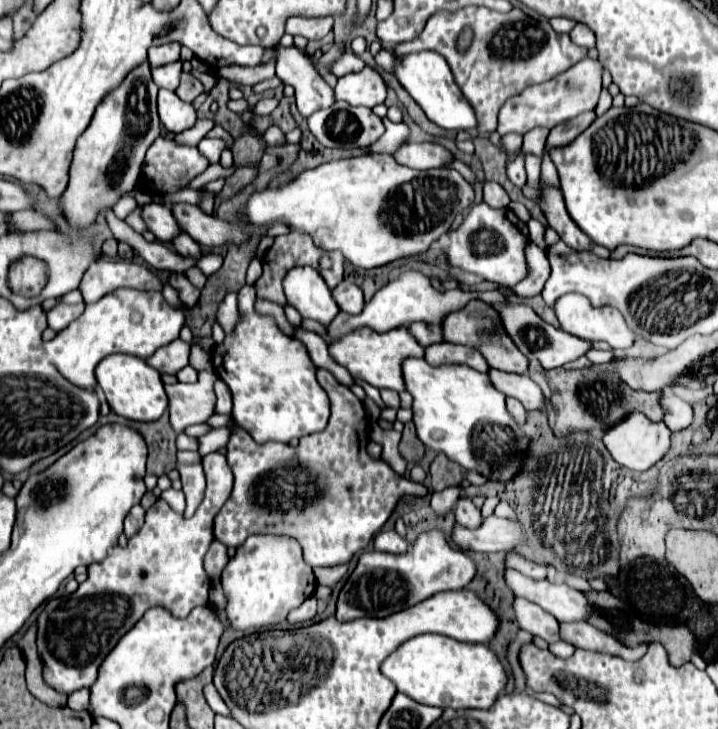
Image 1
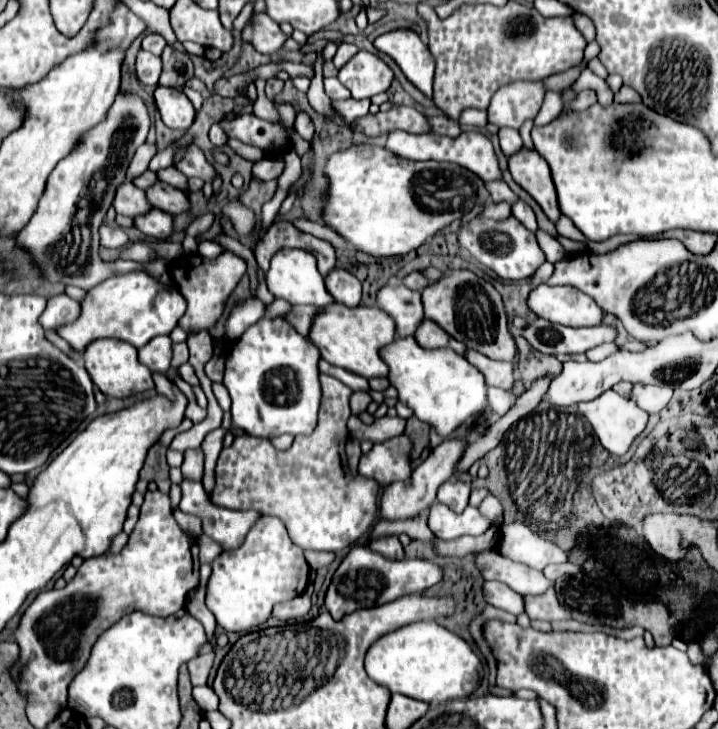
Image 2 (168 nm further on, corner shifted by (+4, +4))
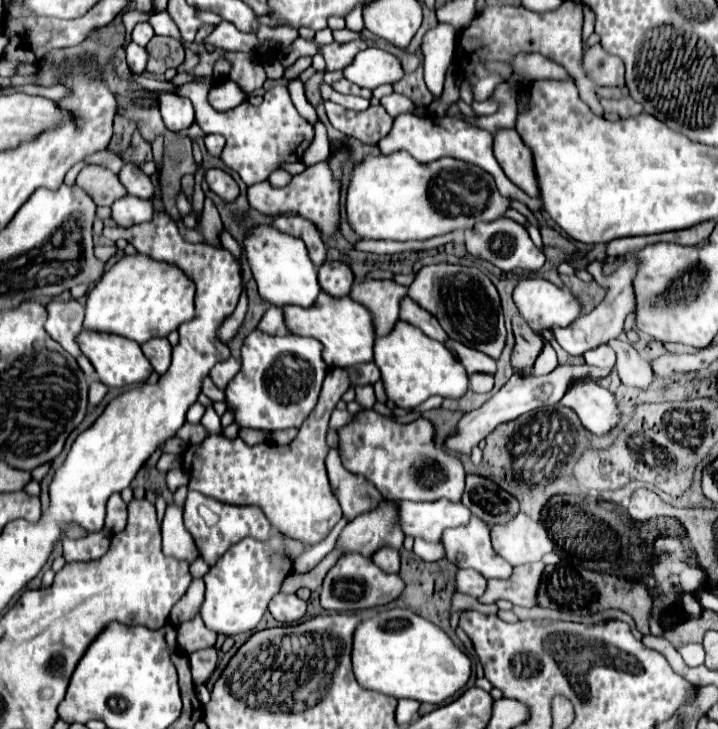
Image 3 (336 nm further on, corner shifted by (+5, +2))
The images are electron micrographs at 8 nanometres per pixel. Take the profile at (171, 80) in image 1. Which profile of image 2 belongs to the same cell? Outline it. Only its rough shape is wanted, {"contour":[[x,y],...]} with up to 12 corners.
{"contour":[[139,50],[135,70],[143,84],[157,84],[161,58]]}

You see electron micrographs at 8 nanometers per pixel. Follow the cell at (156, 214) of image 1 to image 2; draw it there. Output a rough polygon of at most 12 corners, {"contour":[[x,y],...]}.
{"contour":[[123,182],[113,198],[117,214],[133,218],[149,206],[143,190]]}

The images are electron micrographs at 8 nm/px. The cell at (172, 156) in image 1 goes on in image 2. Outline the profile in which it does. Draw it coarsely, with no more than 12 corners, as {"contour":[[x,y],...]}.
{"contour":[[197,146],[175,166],[188,179],[201,177],[212,182],[217,176],[213,164]]}

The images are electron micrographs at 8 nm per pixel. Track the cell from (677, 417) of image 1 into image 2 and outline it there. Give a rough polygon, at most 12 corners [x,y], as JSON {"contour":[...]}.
{"contour":[[633,384],[631,398],[645,412],[669,404],[669,386]]}

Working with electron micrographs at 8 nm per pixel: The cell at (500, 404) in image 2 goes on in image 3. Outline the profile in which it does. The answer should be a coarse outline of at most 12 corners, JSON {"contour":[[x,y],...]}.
{"contour":[[470,376],[470,388],[486,394],[494,386],[492,376]]}

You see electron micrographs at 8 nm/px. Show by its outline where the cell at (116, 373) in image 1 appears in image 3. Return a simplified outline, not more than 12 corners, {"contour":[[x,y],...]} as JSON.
{"contour":[[80,332],[82,354],[108,388],[142,384],[152,366],[134,340]]}

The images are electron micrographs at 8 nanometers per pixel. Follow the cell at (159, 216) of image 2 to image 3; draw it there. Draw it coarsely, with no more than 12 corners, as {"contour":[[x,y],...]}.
{"contour":[[126,196],[112,204],[112,218],[124,228],[154,218],[150,200]]}

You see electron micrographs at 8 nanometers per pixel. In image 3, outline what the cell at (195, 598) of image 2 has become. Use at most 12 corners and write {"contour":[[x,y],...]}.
{"contour":[[198,614],[178,626],[178,648],[214,646],[216,632],[208,630]]}

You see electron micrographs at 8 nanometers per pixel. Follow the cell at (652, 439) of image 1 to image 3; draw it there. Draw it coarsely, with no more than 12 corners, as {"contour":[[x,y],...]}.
{"contour":[[576,384],[560,404],[584,428],[610,434],[622,418],[614,394]]}

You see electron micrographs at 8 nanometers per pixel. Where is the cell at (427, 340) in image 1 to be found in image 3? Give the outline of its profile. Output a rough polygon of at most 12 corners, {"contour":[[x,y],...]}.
{"contour":[[364,280],[350,298],[376,320],[388,336],[400,320],[408,288],[394,280]]}

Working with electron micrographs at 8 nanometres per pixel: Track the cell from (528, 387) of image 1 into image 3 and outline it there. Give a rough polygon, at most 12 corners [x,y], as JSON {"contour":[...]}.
{"contour":[[448,340],[448,350],[472,374],[496,374],[496,360]]}

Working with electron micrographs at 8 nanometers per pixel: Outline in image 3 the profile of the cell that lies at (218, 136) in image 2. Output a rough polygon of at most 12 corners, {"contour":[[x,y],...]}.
{"contour":[[220,134],[204,136],[212,156],[220,156],[226,144]]}

